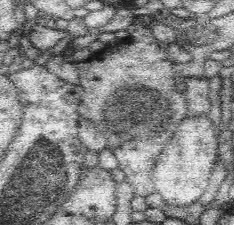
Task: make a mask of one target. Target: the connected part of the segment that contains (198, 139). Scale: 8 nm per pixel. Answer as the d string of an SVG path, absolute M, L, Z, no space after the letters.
M186 116L178 124L171 142L158 156L153 172L155 191L161 196L165 206L169 208L186 208L198 202L210 184L210 174L216 163L218 141L214 127L206 118L192 120Z

